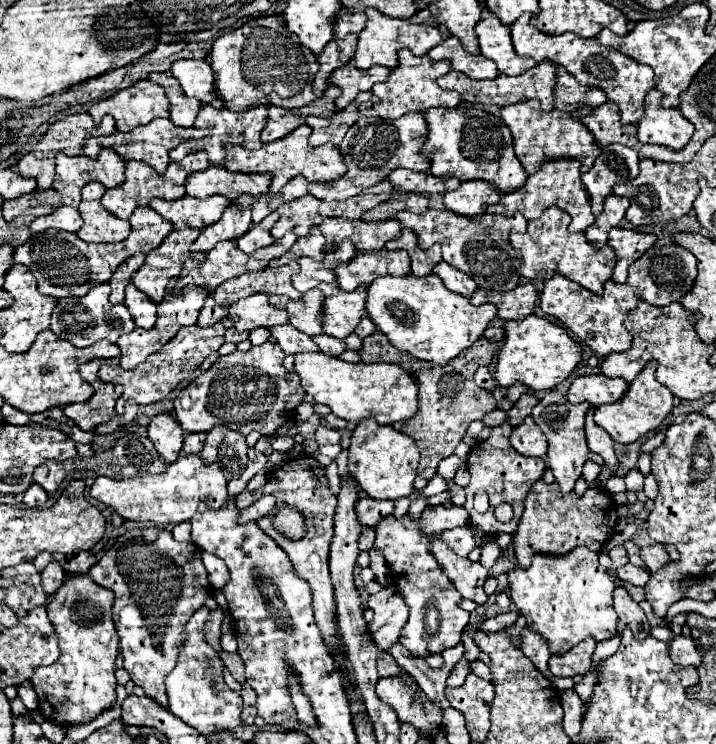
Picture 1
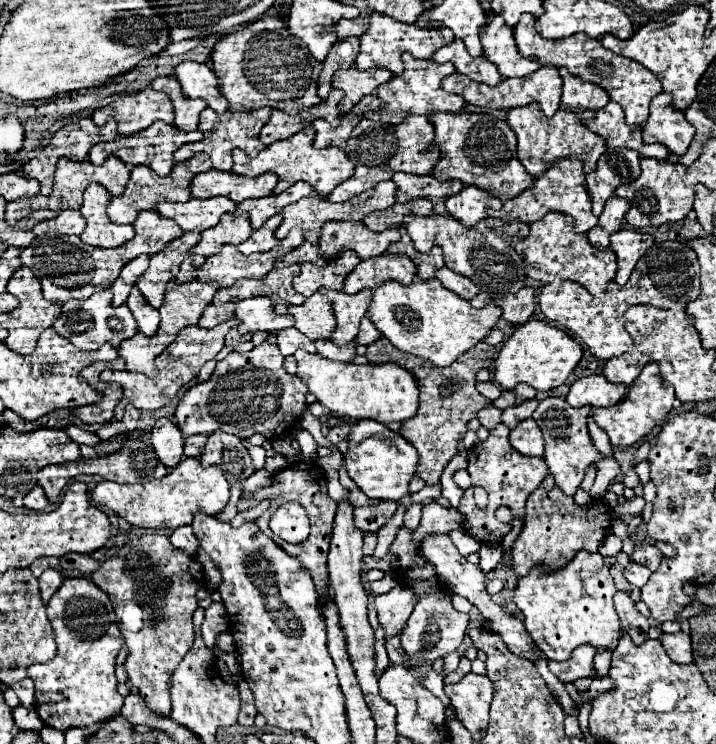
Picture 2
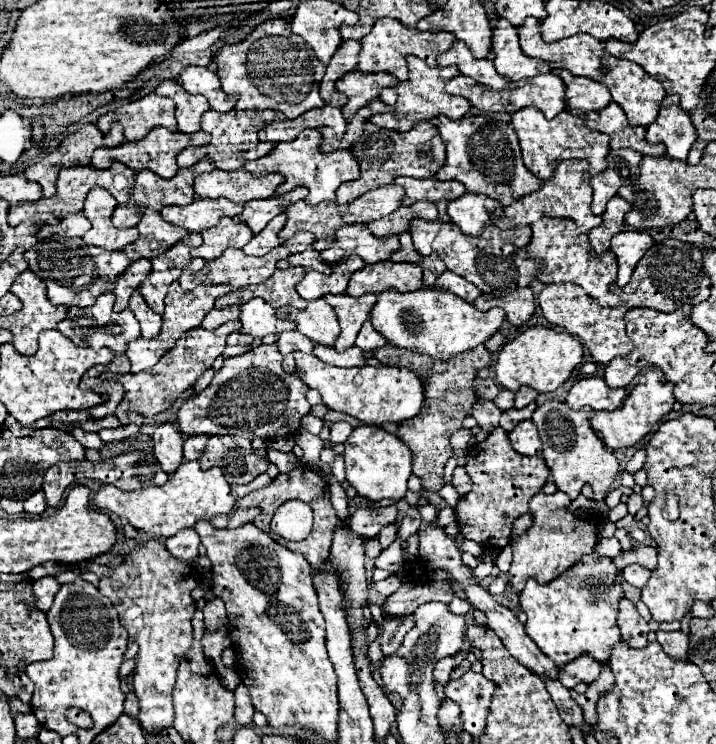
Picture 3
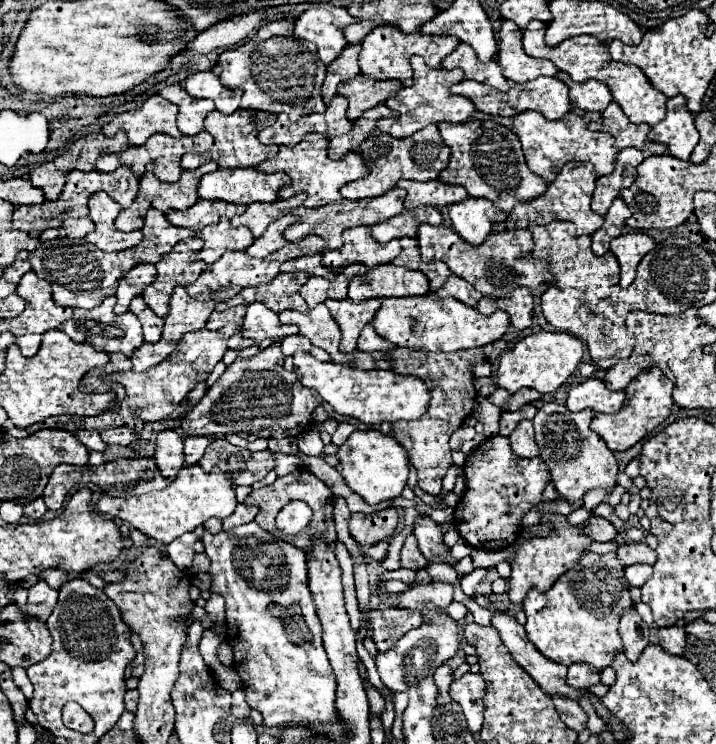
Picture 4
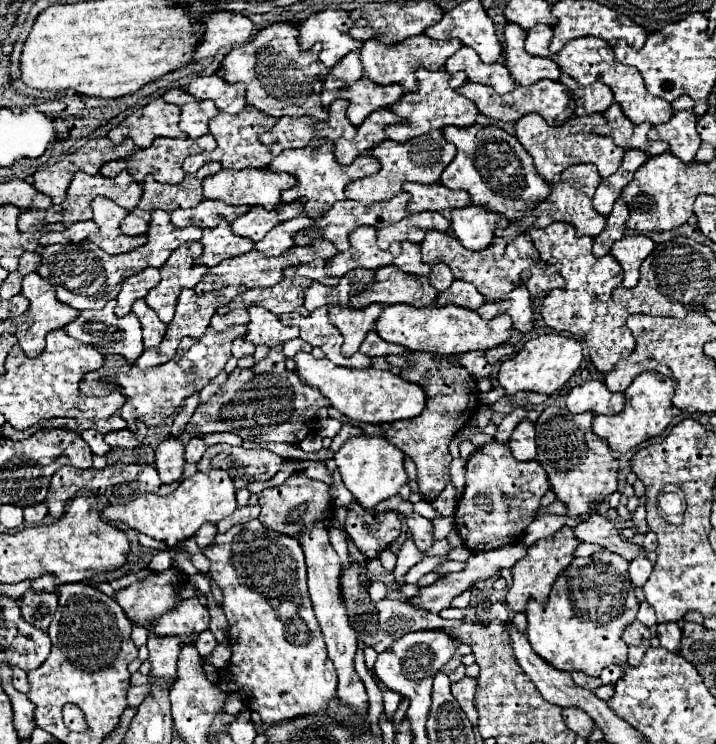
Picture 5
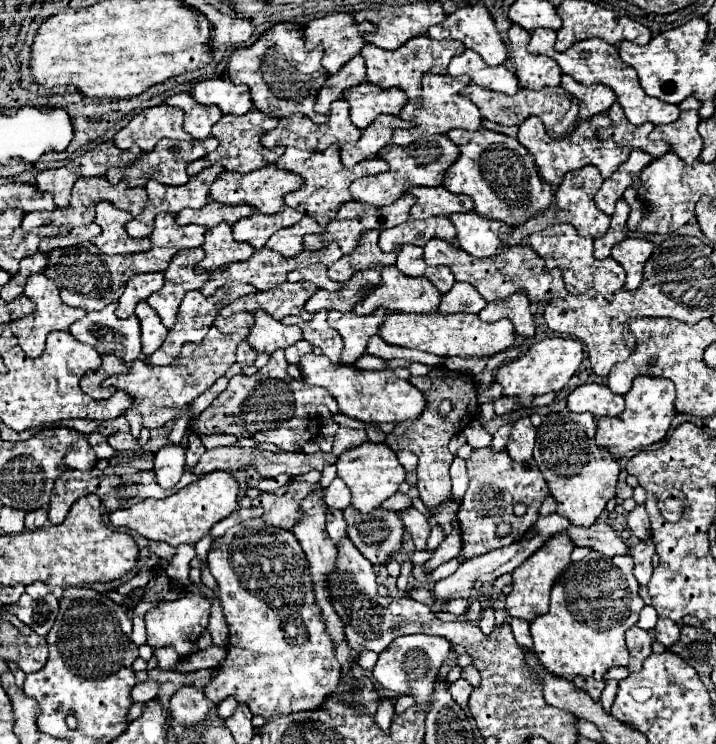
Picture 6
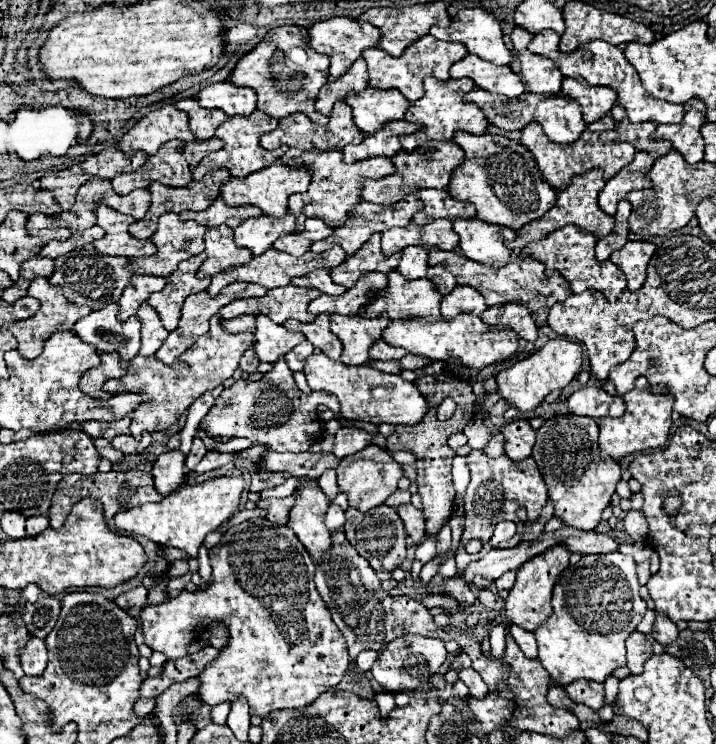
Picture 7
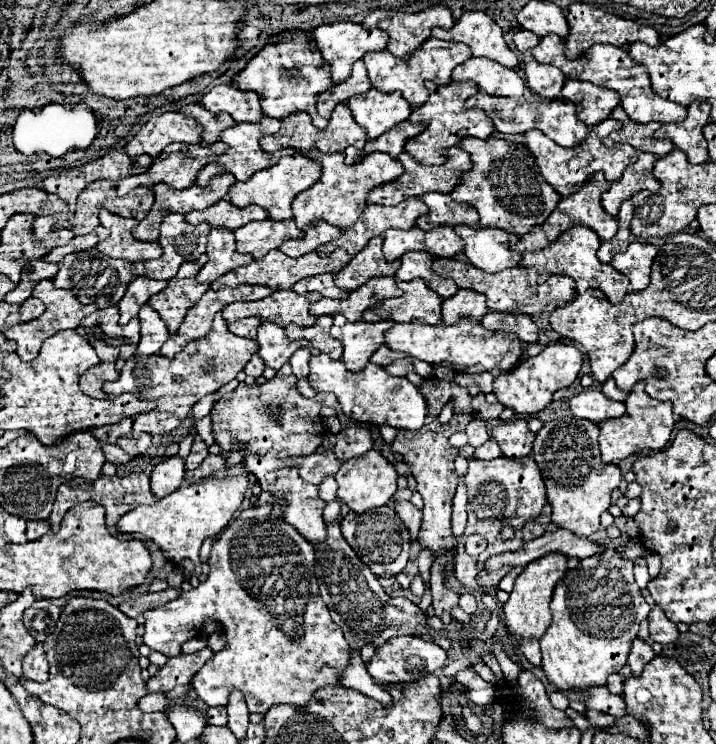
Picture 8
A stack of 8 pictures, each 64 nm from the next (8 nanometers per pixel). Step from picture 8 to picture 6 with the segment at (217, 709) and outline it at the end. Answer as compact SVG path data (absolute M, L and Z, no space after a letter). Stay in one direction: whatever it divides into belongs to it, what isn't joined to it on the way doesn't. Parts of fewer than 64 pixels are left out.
M228 696L226 700L222 700L218 704L218 716L220 718L230 718L236 712L236 708L238 708L238 700L234 696Z

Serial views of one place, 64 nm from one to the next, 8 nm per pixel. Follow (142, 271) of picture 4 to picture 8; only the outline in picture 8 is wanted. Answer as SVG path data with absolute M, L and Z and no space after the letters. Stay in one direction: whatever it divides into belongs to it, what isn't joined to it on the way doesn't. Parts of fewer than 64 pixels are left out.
M144 276L134 278L128 284L124 298L118 302L120 324L126 324L130 318L134 318L138 314L138 310L148 302L148 298L152 294L158 294L164 288L166 288L164 280L150 280L150 278L144 278Z

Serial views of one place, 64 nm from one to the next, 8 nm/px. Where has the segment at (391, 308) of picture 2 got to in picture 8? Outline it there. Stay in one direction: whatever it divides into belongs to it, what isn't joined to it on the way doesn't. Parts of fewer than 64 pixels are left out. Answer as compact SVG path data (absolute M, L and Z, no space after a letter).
M462 318L450 326L448 324L428 326L420 322L396 322L386 332L386 346L390 346L396 352L414 356L418 360L424 360L430 364L454 366L470 374L478 374L486 370L512 370L518 358L522 356L520 340L514 334L486 330L482 324L478 324L472 318Z

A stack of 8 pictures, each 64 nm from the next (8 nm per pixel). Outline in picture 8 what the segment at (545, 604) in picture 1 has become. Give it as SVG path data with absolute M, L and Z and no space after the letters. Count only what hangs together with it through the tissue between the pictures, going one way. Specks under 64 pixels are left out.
M606 548L602 554L590 556L584 560L584 566L576 566L568 570L566 576L556 584L552 596L552 624L540 638L542 648L542 670L546 678L558 690L572 690L572 688L588 688L588 686L602 686L606 678L618 672L626 664L630 640L638 634L640 622L648 616L650 606L640 594L640 588L634 580L634 562L624 558L614 548Z

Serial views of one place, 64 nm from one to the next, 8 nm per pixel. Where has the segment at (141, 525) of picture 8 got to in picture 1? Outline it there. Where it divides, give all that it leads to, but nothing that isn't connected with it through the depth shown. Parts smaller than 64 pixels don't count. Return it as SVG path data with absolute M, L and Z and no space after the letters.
M196 454L180 456L176 462L168 464L166 470L160 474L148 474L142 478L124 478L124 480L98 476L90 488L90 496L114 508L114 512L118 512L122 518L148 520L154 524L178 524L190 520L200 500L208 500L210 508L220 508L228 498L226 478L220 466L216 462L206 466Z

